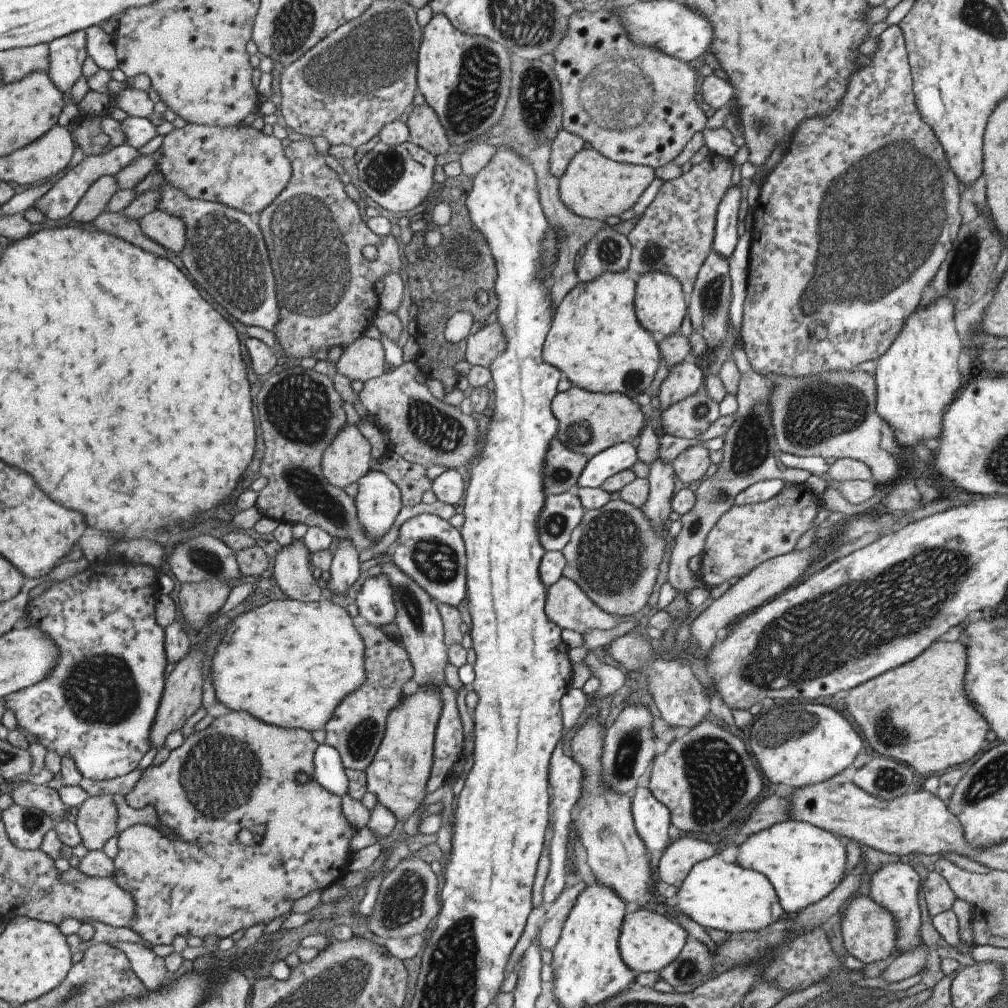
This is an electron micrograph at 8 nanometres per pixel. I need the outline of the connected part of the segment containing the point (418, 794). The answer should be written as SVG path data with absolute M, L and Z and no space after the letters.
M426 685L417 692L404 696L398 706L389 712L384 736L372 762L364 771L366 790L375 796L397 821L406 820L423 802L426 785L432 768L434 729L440 716L439 689L429 689Z

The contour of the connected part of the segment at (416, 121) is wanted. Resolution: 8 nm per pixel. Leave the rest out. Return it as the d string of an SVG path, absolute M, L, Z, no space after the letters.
M426 104L411 106L409 118L405 123L408 127L408 141L422 150L429 152L433 157L447 152L450 143L439 123L435 112Z

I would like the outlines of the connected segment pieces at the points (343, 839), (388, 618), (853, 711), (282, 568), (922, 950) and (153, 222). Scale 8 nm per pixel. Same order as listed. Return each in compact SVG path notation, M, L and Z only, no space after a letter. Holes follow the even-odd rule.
M231 711L225 716L214 718L214 721L201 732L192 733L185 737L183 744L175 750L170 750L169 756L159 766L148 766L138 777L133 789L124 797L125 803L131 809L141 809L147 804L154 806L157 820L163 826L174 830L179 835L179 839L168 840L157 829L143 824L125 828L123 832L117 835L118 852L117 856L112 859L112 866L114 867L112 880L132 899L134 905L134 915L127 927L135 932L143 942L152 946L172 945L175 936L181 936L184 939L188 937L203 939L207 936L215 936L223 939L224 937L231 937L239 929L247 930L260 923L267 924L276 916L289 912L292 903L305 896L309 891L323 890L339 881L348 872L346 865L352 855L347 855L346 851L351 837L355 834L355 829L341 813L340 798L326 792L313 778L314 765L312 761L317 746L318 744L311 738L308 731L272 726L256 720L247 712ZM257 824L265 824L265 834L261 836L261 842L253 844L253 846L241 846L235 840L235 834L241 828L251 830Z
M385 573L369 576L359 588L354 603L359 616L375 629L394 624L396 622L394 594L395 590L392 591Z
M934 641L916 658L887 670L876 678L850 689L843 698L847 716L859 726L869 746L883 757L893 758L921 774L941 774L949 766L967 762L981 750L981 742L989 729L983 718L966 700L962 681L966 668L966 646L961 642Z
M292 538L292 544L282 547L273 560L274 580L287 599L311 603L323 598L307 562L307 553L302 540Z
M920 943L911 951L903 951L880 976L889 982L898 982L909 978L925 965L927 953L928 948L924 943Z
M155 207L140 218L138 223L143 236L147 236L165 250L171 250L177 255L181 252L185 244L185 224L181 218L175 218Z

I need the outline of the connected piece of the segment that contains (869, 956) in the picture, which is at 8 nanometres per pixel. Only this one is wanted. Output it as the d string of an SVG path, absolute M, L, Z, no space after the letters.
M853 896L851 904L841 914L841 937L844 952L863 962L864 965L875 963L890 956L896 940L896 922L892 915L869 896Z

